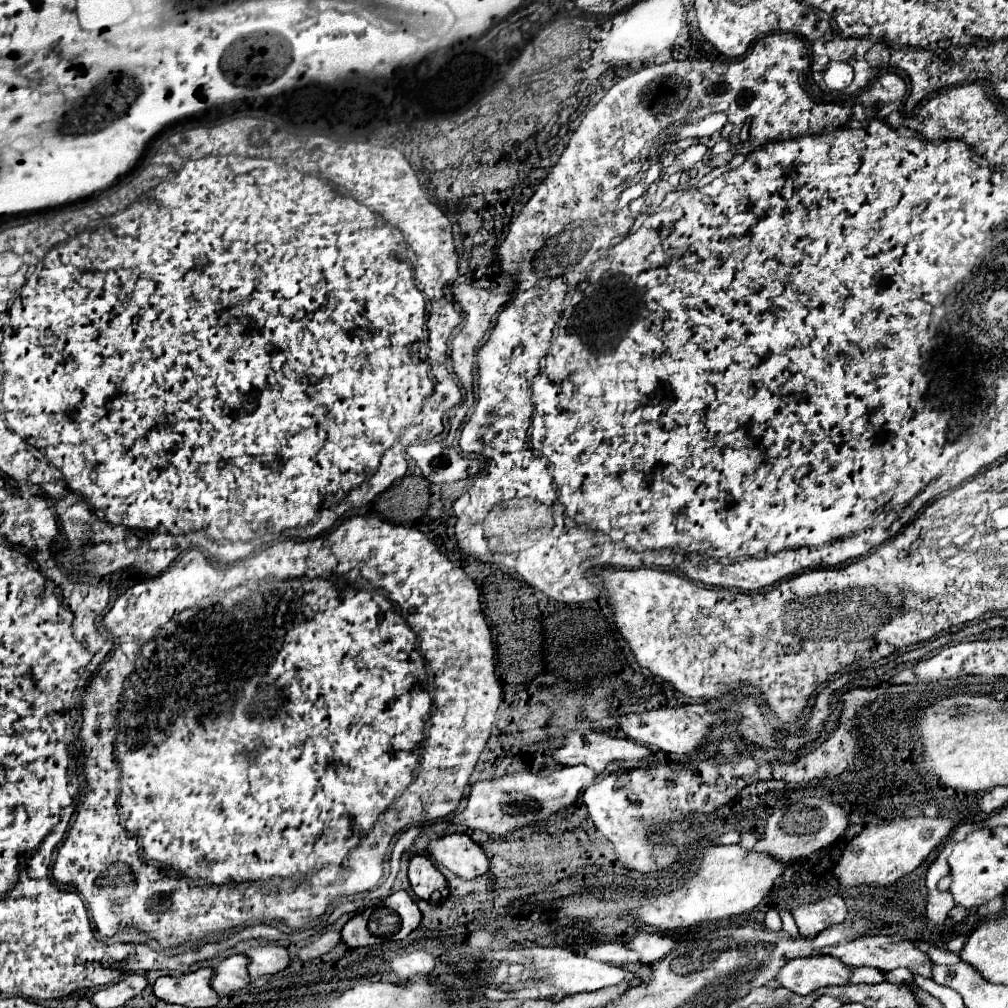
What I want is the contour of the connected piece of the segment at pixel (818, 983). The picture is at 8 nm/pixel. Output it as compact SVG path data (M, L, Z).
M804 956L788 960L774 978L782 988L794 994L810 994L824 986L844 986L848 982L848 966L832 956Z

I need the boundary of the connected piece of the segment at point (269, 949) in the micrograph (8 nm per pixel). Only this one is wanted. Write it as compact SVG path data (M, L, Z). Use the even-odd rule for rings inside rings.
M266 942L262 946L250 946L246 950L246 958L250 960L248 964L250 978L258 978L264 974L276 974L284 970L290 962L286 948L272 944L272 942Z

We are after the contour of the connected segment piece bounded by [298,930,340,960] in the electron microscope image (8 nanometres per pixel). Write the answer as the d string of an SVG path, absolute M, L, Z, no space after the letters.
M328 930L318 940L314 940L310 944L298 948L298 958L300 960L314 960L314 958L330 952L332 946L336 946L338 942L340 942L340 934L336 930Z

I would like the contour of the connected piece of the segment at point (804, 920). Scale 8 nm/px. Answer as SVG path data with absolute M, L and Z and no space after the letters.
M828 896L818 902L800 904L792 910L792 918L800 934L810 938L816 930L824 930L824 926L830 926L832 922L842 922L846 918L846 902L840 896Z

